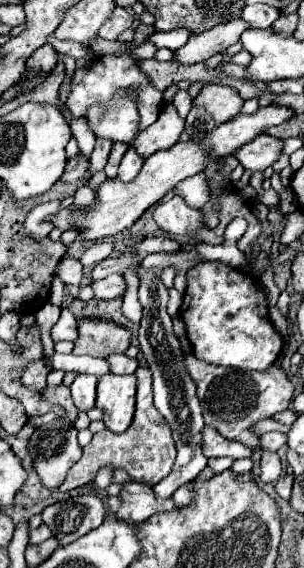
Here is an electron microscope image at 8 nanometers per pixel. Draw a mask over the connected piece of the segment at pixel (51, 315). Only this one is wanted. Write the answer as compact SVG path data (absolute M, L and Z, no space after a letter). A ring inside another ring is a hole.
M47 302L47 304L35 314L37 326L39 326L39 330L41 330L41 344L43 344L43 356L45 356L45 358L51 358L51 356L55 354L55 350L53 350L53 340L51 340L51 328L53 328L55 322L59 320L59 312L61 312L59 306Z

